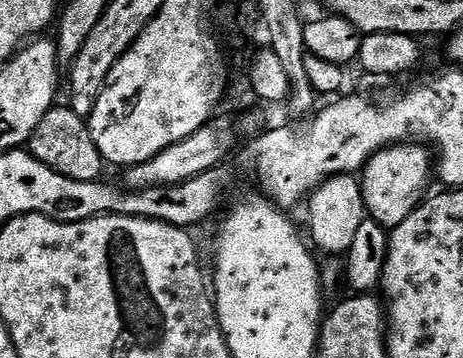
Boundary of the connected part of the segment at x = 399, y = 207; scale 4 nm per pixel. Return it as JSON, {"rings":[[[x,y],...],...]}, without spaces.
{"rings":[[[411,142],[395,143],[377,151],[360,172],[367,216],[387,229],[400,225],[404,217],[408,217],[421,205],[427,194],[430,175],[432,179],[432,155],[425,146]]]}

